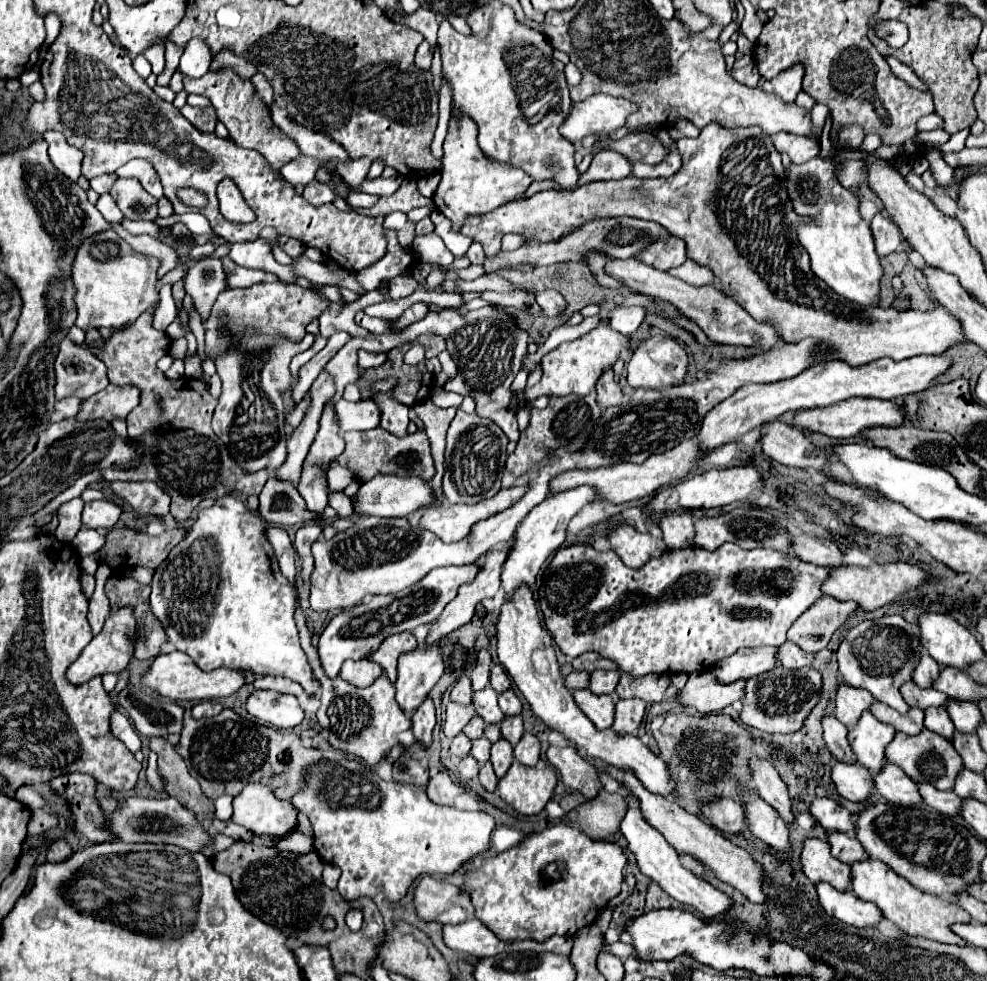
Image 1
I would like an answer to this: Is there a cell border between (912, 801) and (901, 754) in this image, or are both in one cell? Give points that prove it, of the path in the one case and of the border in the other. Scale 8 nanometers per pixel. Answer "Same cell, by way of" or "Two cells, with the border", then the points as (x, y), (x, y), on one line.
Two cells, with the border (889, 762), (897, 765), (904, 773), (908, 774), (910, 779), (913, 779), (918, 784)

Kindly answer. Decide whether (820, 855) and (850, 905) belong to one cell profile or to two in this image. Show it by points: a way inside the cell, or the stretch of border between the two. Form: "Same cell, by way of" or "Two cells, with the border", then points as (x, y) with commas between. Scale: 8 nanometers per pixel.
Two cells, with the border (815, 886), (819, 882), (826, 882), (832, 885), (832, 887), (835, 887), (836, 889), (842, 891), (851, 890)

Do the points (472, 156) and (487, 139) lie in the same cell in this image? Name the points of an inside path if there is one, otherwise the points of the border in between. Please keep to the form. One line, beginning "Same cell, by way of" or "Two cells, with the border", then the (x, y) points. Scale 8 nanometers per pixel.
Two cells, with the border (460, 111), (475, 121), (478, 128), (478, 145), (482, 153), (486, 155), (487, 160), (493, 161), (495, 164), (511, 165), (511, 168), (515, 168)

